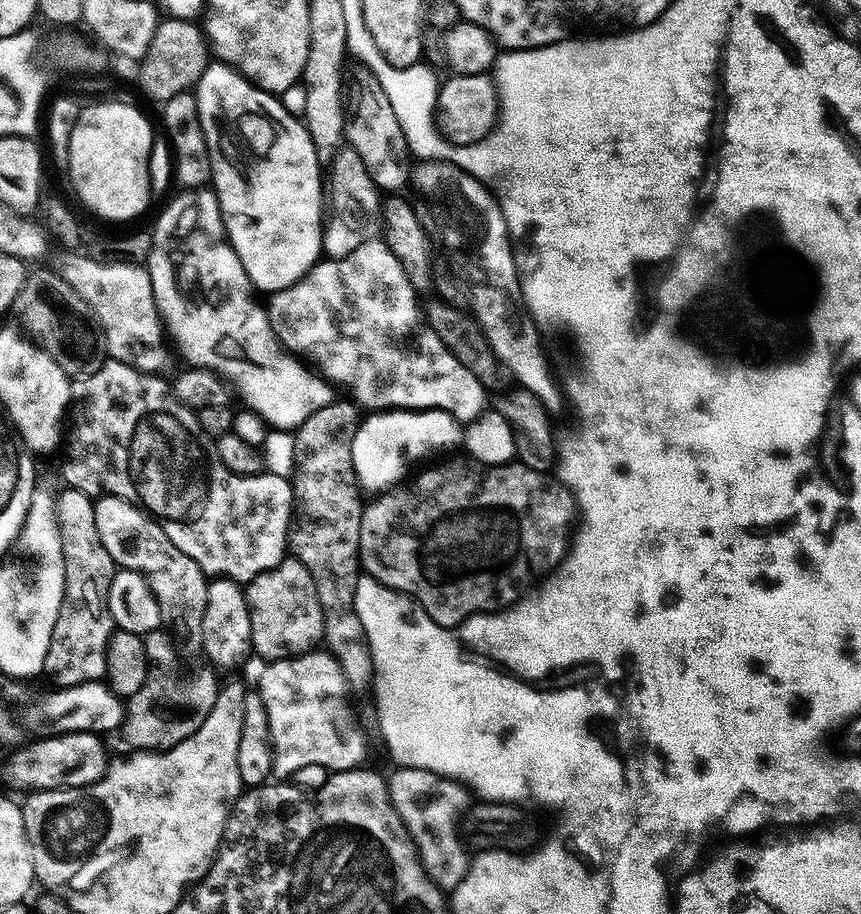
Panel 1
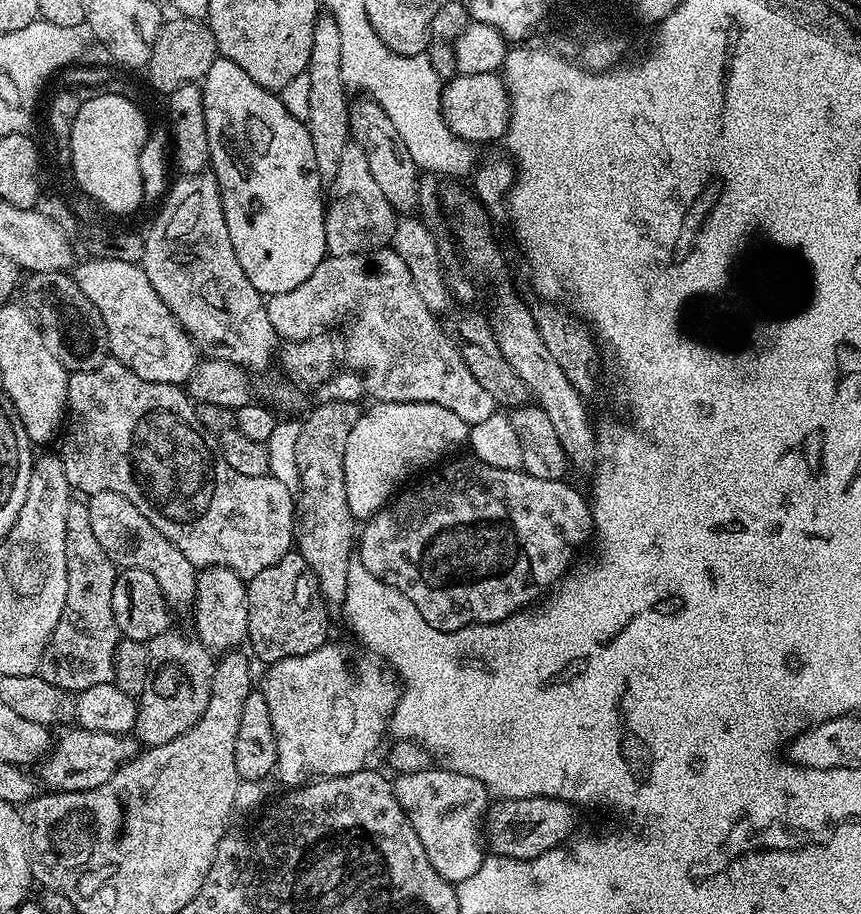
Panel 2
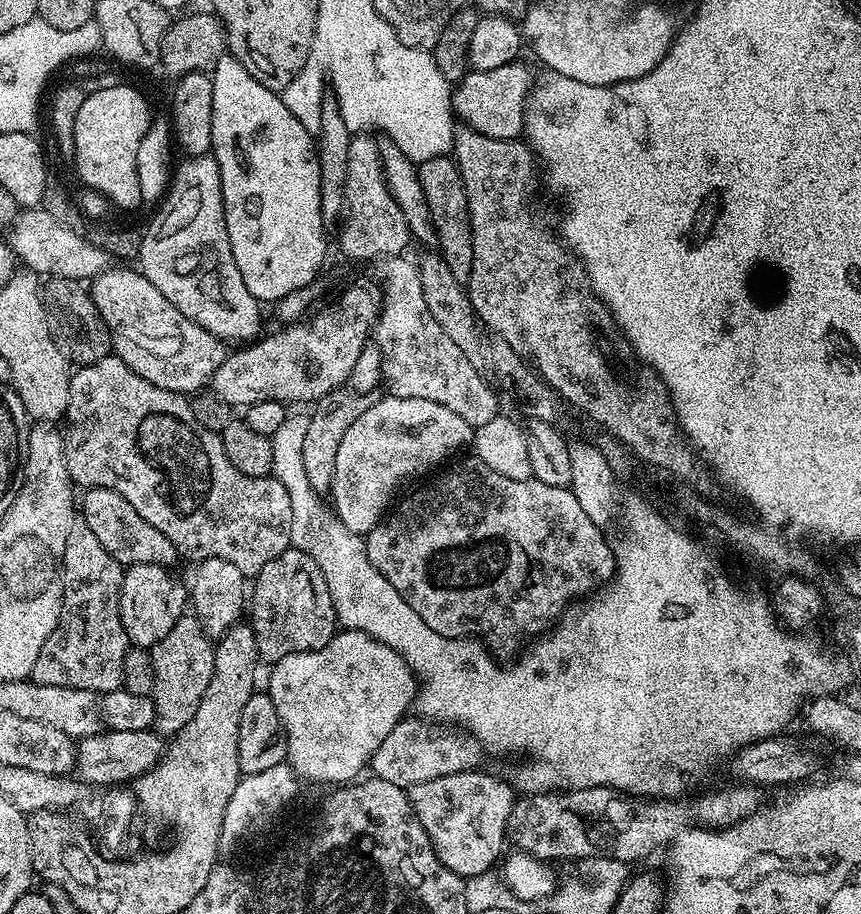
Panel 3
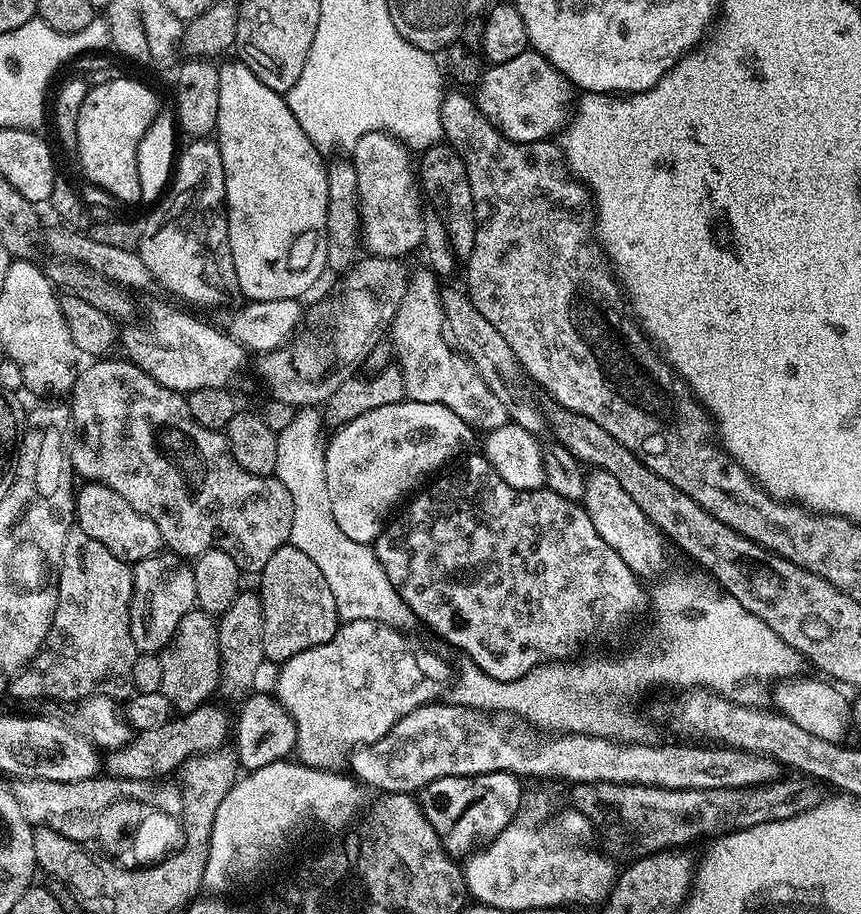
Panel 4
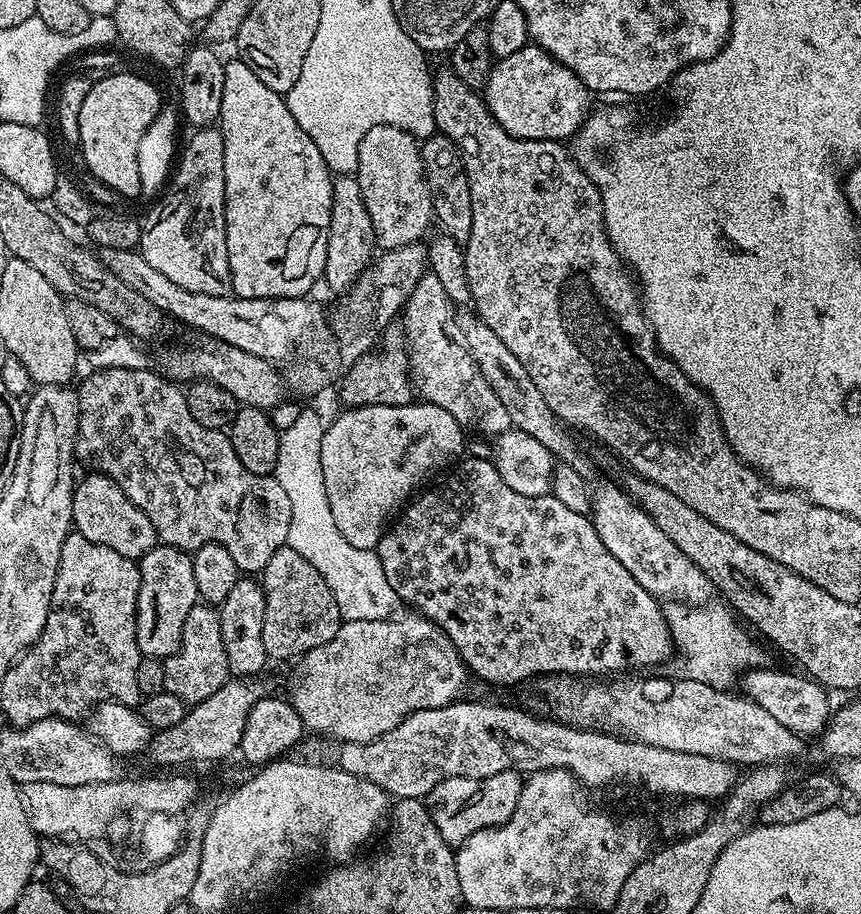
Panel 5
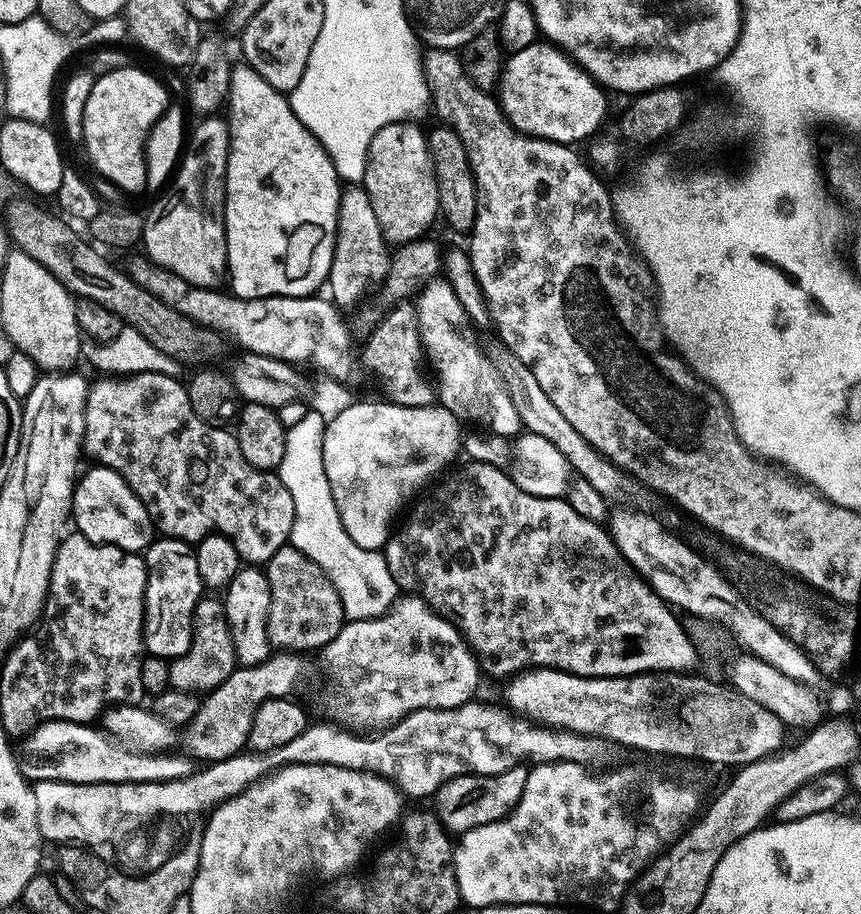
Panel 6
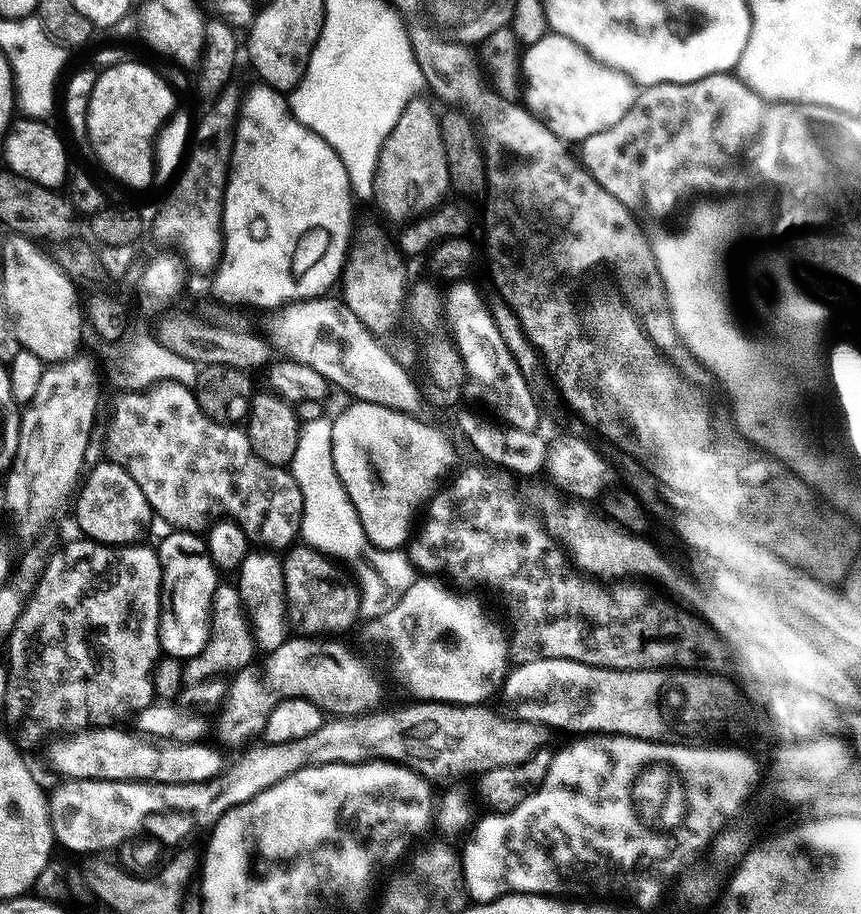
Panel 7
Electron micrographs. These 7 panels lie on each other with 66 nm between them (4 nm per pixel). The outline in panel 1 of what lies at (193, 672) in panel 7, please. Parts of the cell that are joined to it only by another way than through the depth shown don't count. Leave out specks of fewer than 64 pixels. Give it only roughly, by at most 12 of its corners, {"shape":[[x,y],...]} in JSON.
{"shape":[[147,633],[148,677],[127,697],[129,749],[167,752],[216,704],[217,673],[187,680],[173,637]]}

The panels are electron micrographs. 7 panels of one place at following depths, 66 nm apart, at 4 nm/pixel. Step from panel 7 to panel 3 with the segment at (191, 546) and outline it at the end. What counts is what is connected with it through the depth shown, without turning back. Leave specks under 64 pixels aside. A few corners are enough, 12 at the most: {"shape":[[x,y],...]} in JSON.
{"shape":[[163,564],[124,573],[129,645],[149,650],[185,615],[190,592]]}

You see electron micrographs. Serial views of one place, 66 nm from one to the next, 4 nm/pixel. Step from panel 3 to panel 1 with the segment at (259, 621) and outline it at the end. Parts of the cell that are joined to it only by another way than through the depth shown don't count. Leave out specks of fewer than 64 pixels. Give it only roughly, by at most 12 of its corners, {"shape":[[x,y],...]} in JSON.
{"shape":[[295,558],[244,588],[252,650],[293,660],[321,647],[324,611]]}

